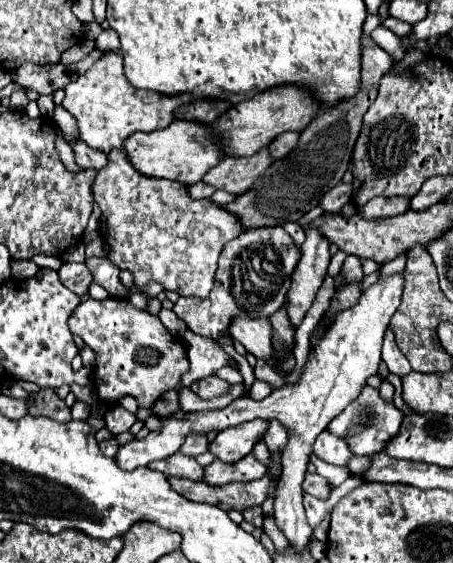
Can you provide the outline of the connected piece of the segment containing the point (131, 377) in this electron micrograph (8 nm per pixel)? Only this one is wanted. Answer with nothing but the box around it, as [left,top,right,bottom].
[68,298,190,408]

